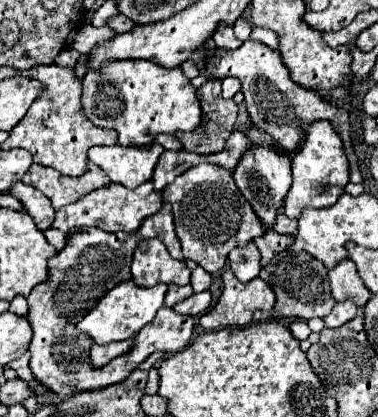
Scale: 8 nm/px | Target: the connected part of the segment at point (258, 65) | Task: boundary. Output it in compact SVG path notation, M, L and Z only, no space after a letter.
M247 40L237 50L215 50L213 58L209 58L209 64L211 64L211 68L207 68L207 72L213 78L235 76L243 82L243 94L245 94L251 124L257 126L261 132L271 136L271 146L275 150L293 154L299 148L301 140L305 138L303 134L305 134L309 124L313 124L317 120L331 122L335 132L343 140L343 148L345 148L345 154L349 158L351 182L353 184L361 182L357 156L355 156L353 144L351 144L349 112L327 102L327 100L323 100L317 92L307 90L299 84L293 84L293 80L289 78L289 70L285 68L285 64L281 64L281 56L279 56L277 50L271 50L271 48L267 48L267 46L263 46L261 42L255 42L255 40Z

